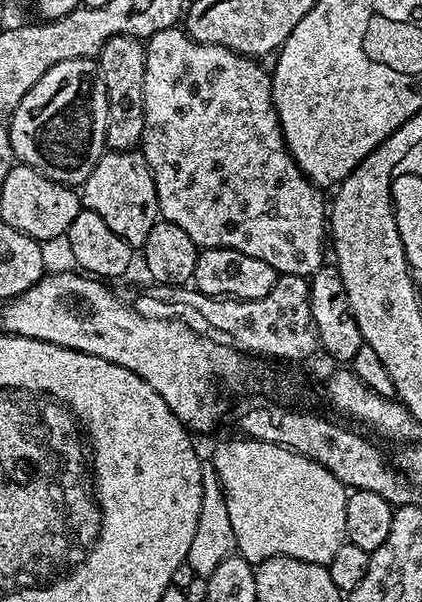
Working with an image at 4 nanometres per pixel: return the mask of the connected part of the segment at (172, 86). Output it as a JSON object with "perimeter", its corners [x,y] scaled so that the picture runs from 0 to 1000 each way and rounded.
{"perimeter":[[[431,45],[393,47],[372,56],[346,61],[344,85],[344,216],[334,234],[334,251],[348,266],[353,282],[363,289],[363,302],[377,331],[377,355],[384,364],[415,370],[438,382],[441,389],[483,412],[550,412],[571,415],[571,422],[590,422],[590,429],[618,429],[618,435],[637,435],[656,455],[704,455],[739,460],[754,445],[768,444],[765,399],[780,392],[780,339],[761,321],[758,307],[723,291],[692,262],[661,208],[661,191],[652,181],[647,150],[642,148],[642,120],[623,115],[611,98],[576,93],[569,86],[488,73],[460,66]]]}

